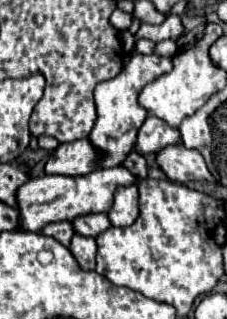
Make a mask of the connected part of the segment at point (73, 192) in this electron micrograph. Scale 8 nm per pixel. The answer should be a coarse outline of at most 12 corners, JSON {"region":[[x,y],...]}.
{"region":[[126,168],[30,178],[16,190],[18,228],[108,212]]}

